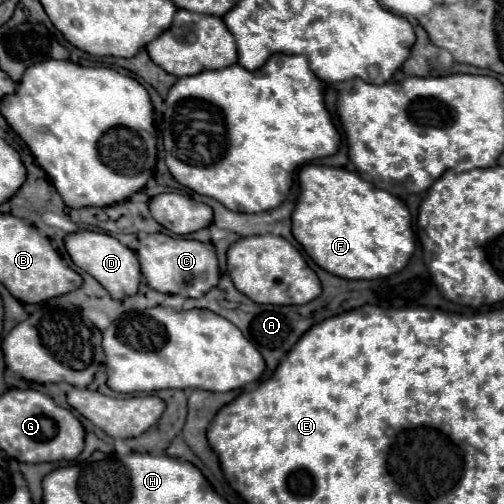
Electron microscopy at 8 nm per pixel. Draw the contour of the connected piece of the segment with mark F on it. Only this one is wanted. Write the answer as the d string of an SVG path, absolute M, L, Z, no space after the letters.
M309 163L299 169L297 177L301 193L291 215L291 231L297 243L321 269L343 279L379 279L407 265L415 251L415 235L411 229L411 213L399 197L393 197L385 189L377 189L373 183L343 167Z

